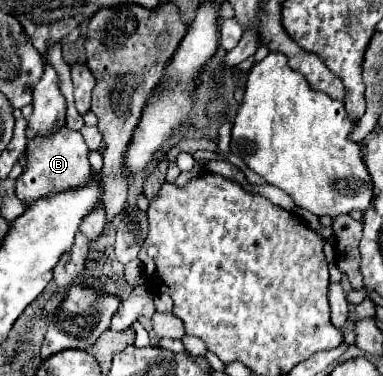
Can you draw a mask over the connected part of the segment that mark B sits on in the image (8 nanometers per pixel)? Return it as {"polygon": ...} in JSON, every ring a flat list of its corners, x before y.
{"polygon":[[59,127,57,131,49,135,35,135,33,139,27,139,23,157,27,161,25,171,17,179,17,197,25,203,31,203,35,199,41,199,49,193,67,191,71,187,79,187,85,183,85,179,91,173,89,159,87,159,87,145,79,131,73,131,69,127]]}

